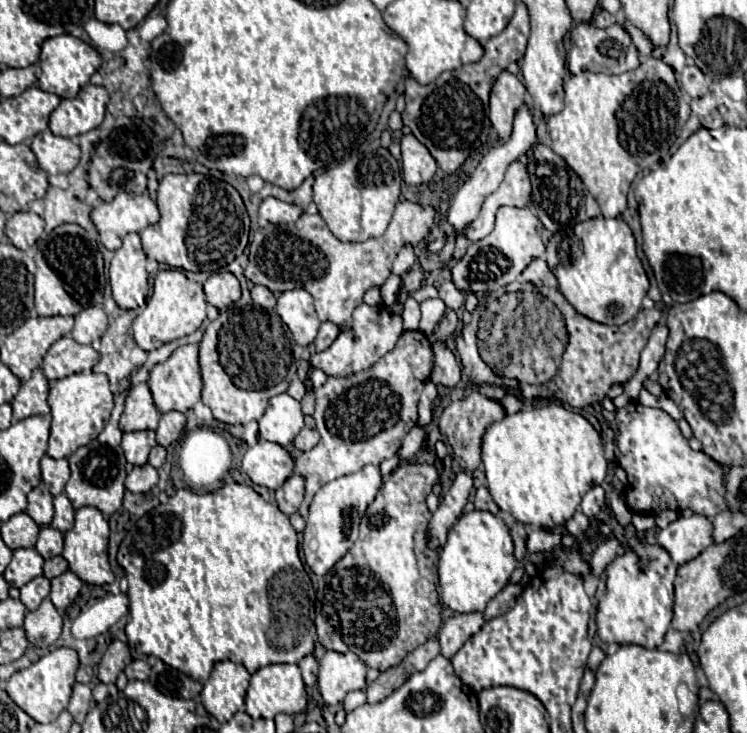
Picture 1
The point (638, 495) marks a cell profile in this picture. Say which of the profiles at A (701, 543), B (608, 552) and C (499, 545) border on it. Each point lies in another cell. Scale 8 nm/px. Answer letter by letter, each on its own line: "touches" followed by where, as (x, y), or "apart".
A: touches (703, 515)
B: apart
C: apart

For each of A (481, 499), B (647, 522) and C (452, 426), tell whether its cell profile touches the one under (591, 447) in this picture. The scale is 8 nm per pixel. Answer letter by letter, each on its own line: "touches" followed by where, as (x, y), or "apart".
A: touches (491, 496)
B: apart
C: touches (482, 438)

